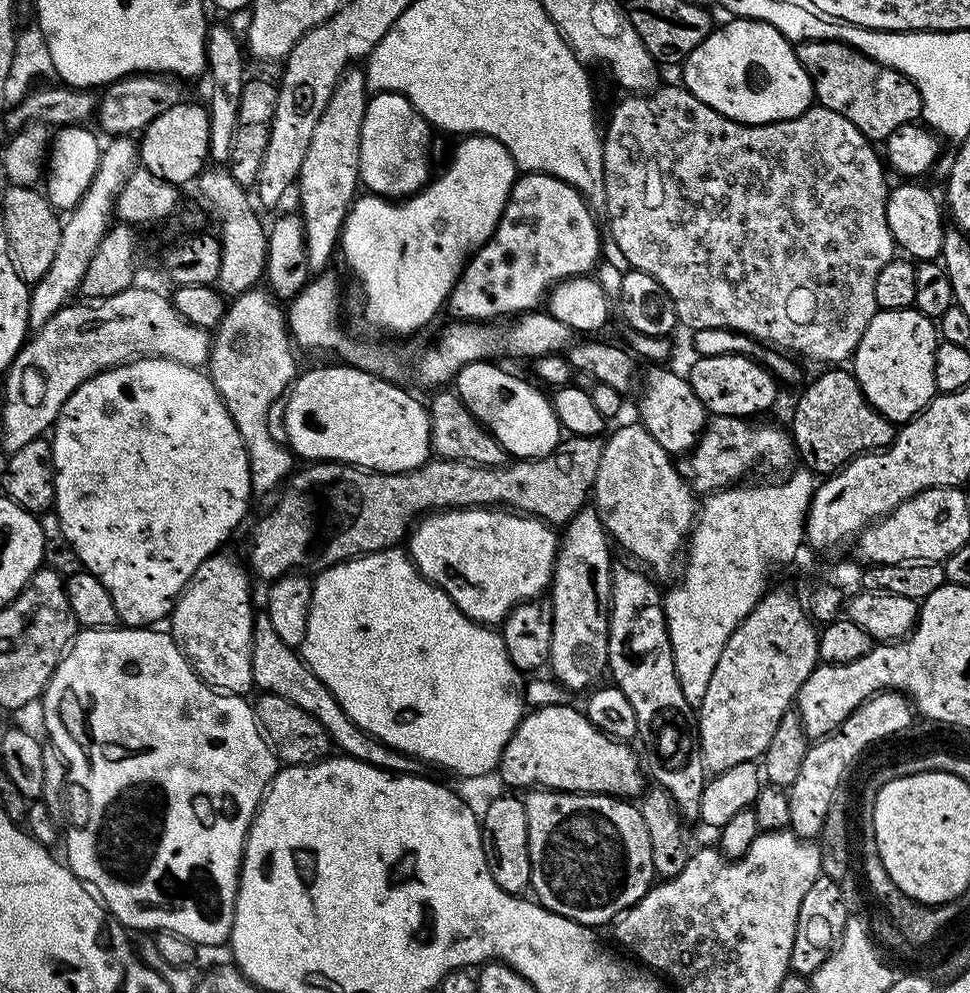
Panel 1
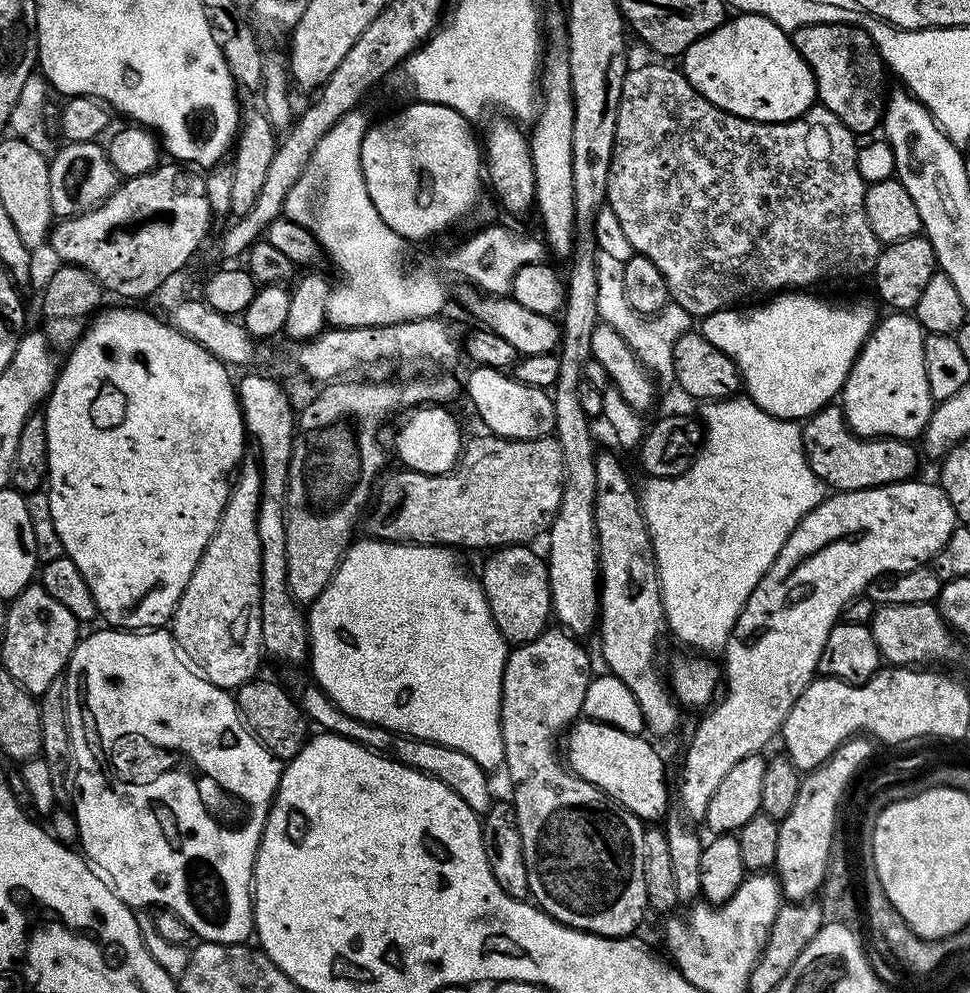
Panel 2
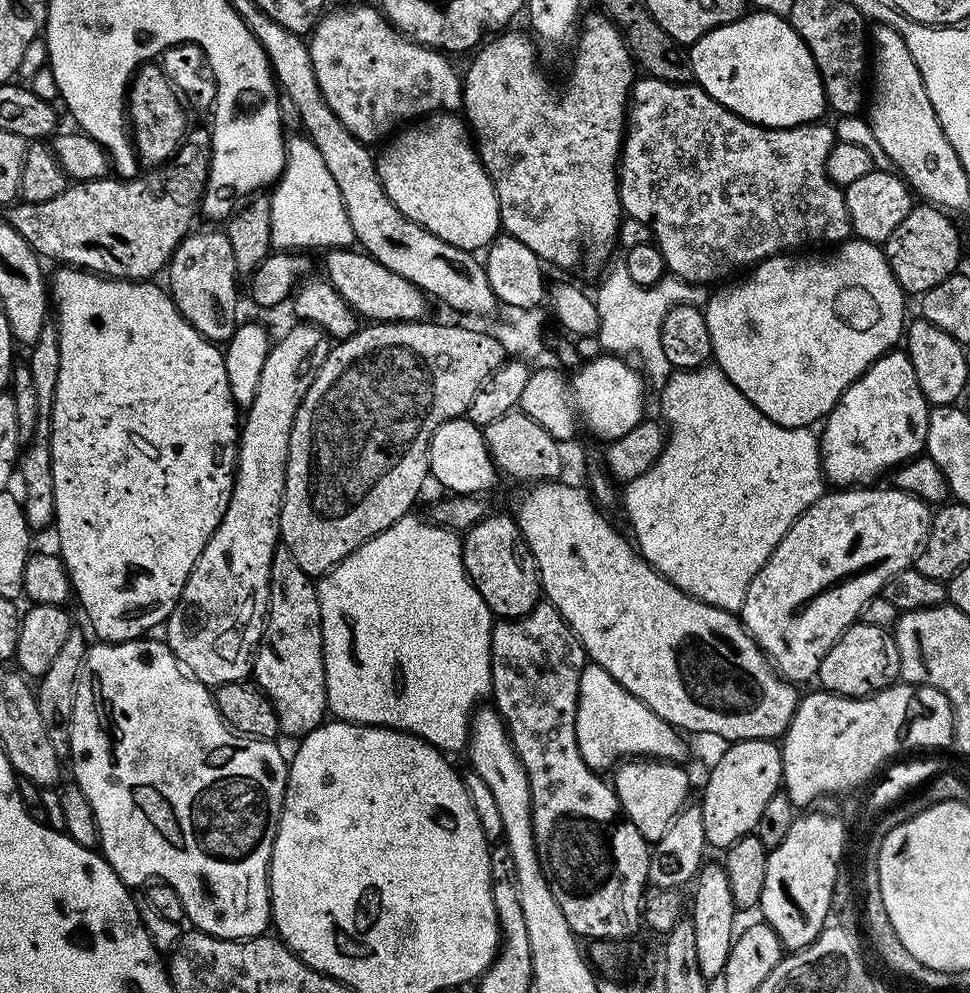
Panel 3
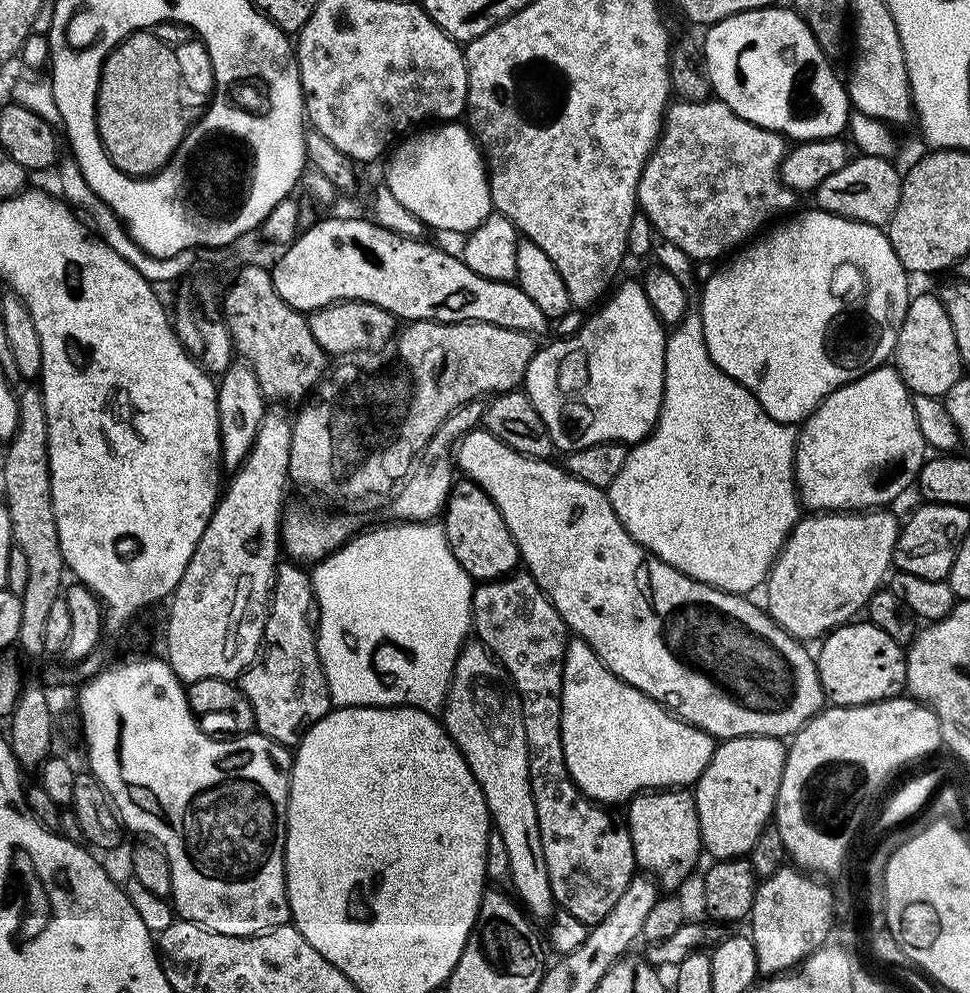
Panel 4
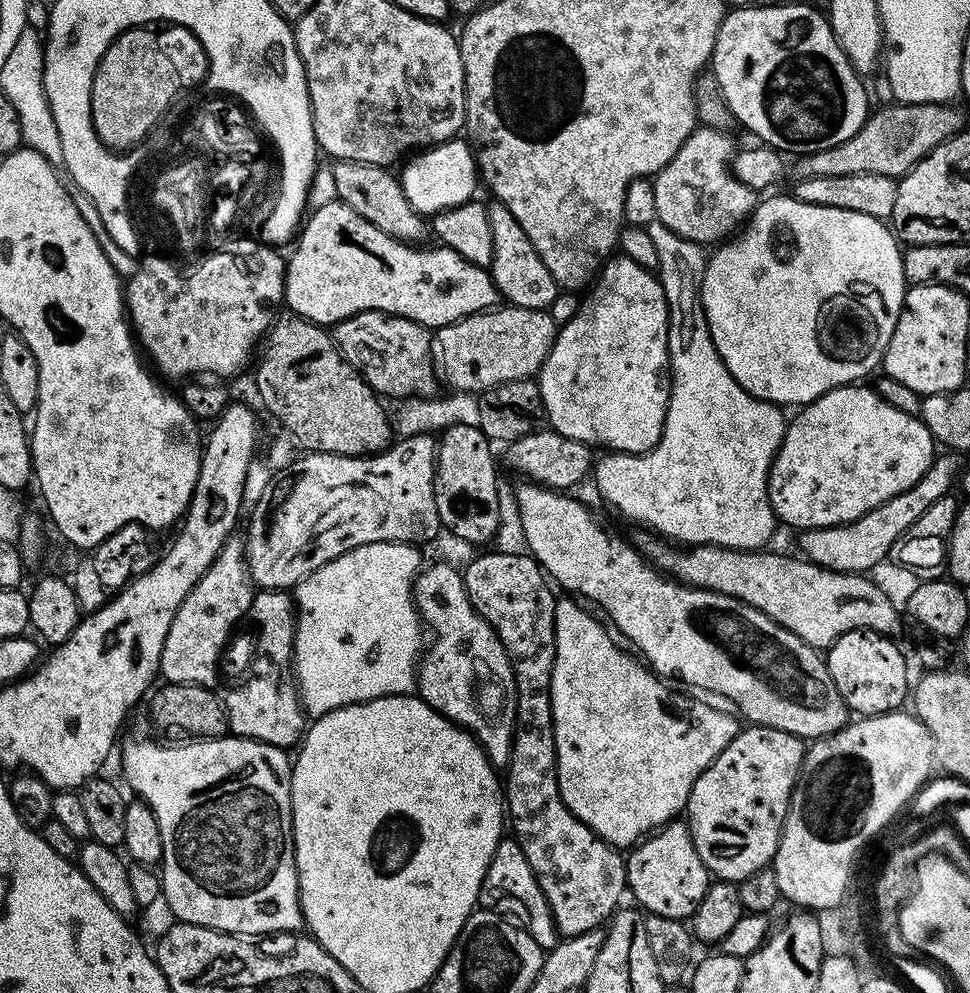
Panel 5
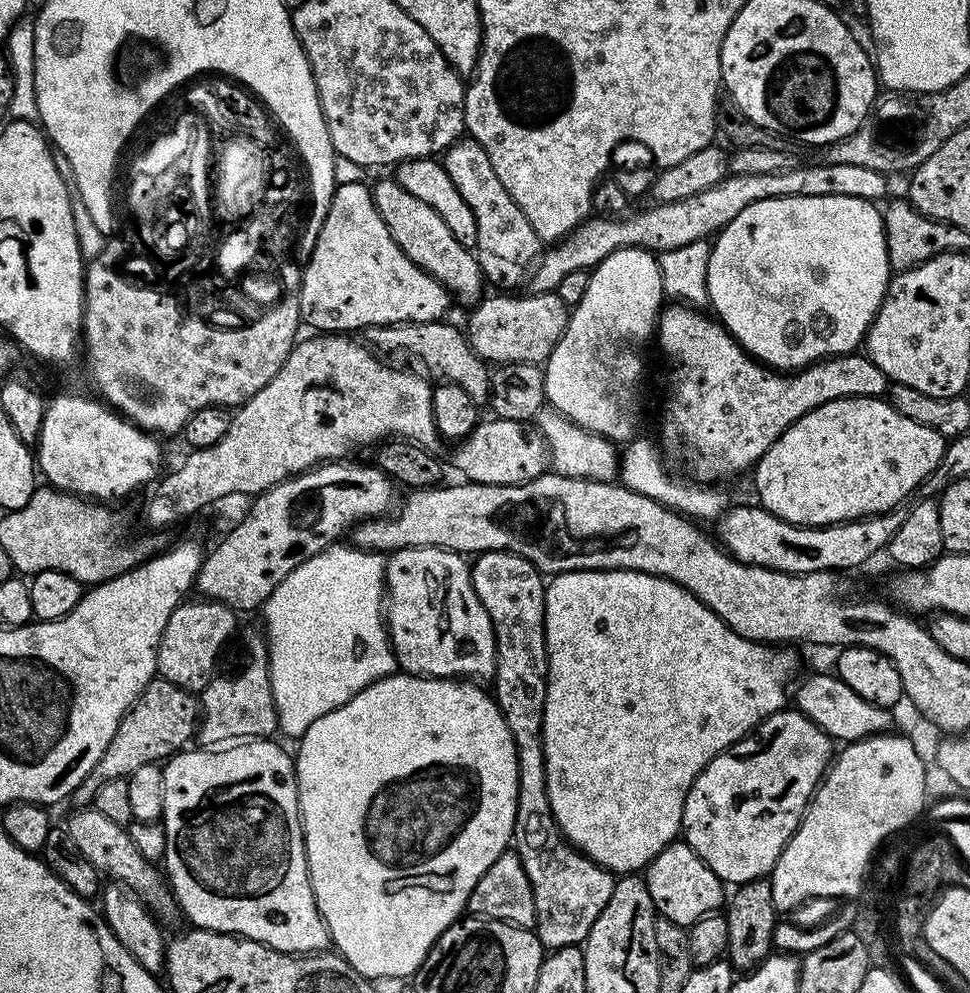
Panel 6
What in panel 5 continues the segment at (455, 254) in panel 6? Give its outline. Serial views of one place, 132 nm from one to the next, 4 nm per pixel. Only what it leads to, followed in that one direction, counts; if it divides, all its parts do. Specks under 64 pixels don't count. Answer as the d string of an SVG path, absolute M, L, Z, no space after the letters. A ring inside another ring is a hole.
M337 161L332 167L336 183L337 199L350 206L356 213L366 218L372 225L396 240L404 243L420 244L429 233L425 217L409 204L399 179L387 167L360 164L352 161Z

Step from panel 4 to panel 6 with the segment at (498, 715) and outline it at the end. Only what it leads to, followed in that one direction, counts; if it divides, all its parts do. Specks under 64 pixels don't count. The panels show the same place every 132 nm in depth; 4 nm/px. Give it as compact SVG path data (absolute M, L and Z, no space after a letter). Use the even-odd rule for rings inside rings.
M399 548L387 557L384 566L384 591L386 593L386 627L388 639L392 641L392 652L396 655L396 663L409 676L433 676L439 680L453 678L491 677L496 670L496 639L494 626L490 622L490 614L486 614L486 606L478 602L478 594L474 594L472 570L469 561L459 552L447 552L444 548Z

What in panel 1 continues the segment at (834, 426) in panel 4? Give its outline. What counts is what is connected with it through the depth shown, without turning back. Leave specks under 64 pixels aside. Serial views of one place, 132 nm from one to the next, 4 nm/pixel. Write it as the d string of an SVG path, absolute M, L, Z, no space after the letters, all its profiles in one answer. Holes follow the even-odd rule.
M915 306L902 310L877 310L870 318L870 326L862 334L856 353L850 361L850 371L855 376L862 394L887 420L907 422L916 417L937 395L934 382L934 354L938 343L938 328L933 317L924 316Z

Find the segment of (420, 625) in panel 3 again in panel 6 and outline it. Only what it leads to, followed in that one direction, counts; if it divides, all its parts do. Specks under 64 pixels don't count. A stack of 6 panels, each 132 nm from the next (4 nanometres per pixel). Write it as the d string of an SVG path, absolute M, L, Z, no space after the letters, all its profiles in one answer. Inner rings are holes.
M355 546L340 547L327 548L325 552L314 554L314 558L299 564L293 572L286 574L286 578L282 578L280 585L273 590L268 601L262 606L265 632L263 635L266 637L268 650L268 677L270 678L270 686L276 703L276 722L281 733L284 731L286 735L293 736L293 738L304 736L306 730L310 726L314 726L314 722L318 722L318 718L322 718L322 714L330 714L334 710L338 710L338 706L350 702L350 698L354 698L354 694L358 694L376 680L381 680L383 676L393 675L398 668L396 655L392 652L392 641L388 639L386 616L382 611L382 605L386 600L384 591L385 557L379 552L363 552L362 549Z

